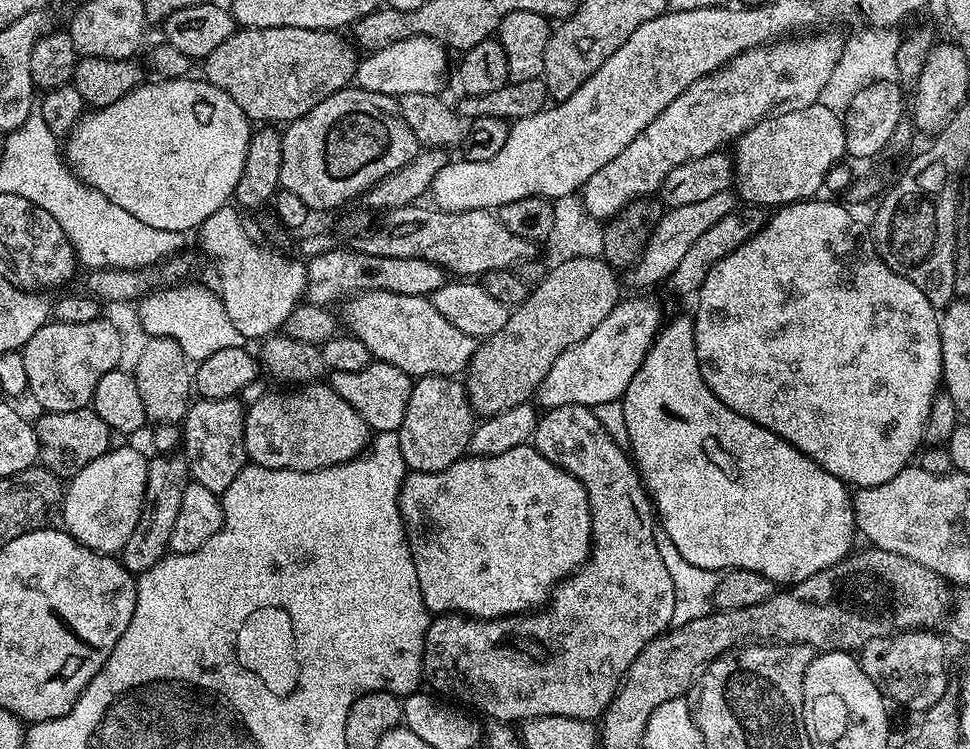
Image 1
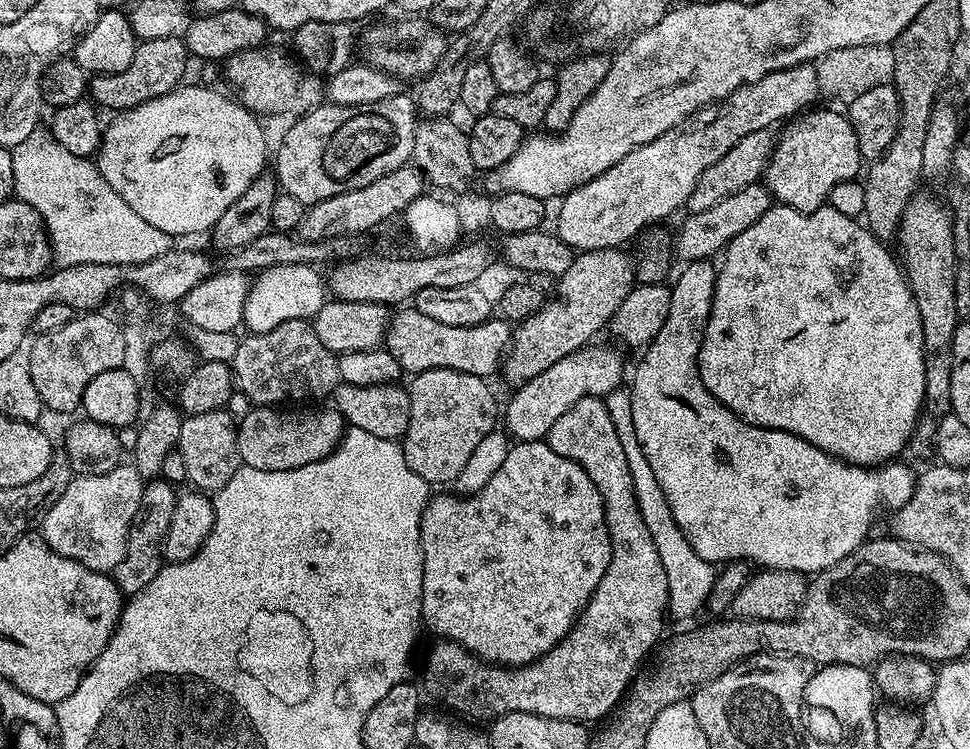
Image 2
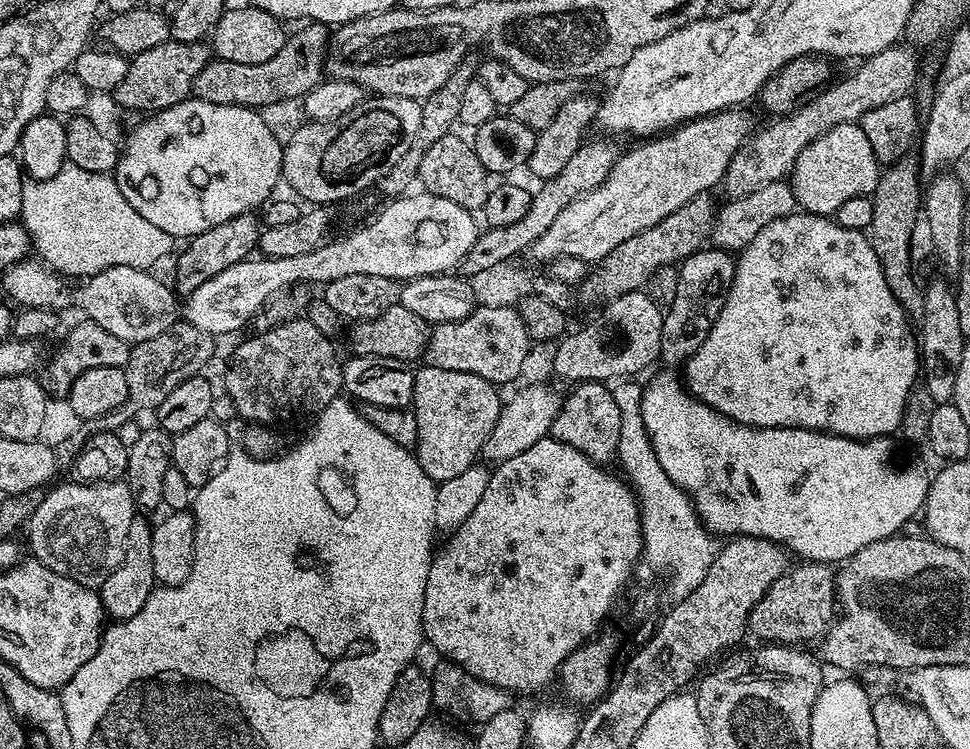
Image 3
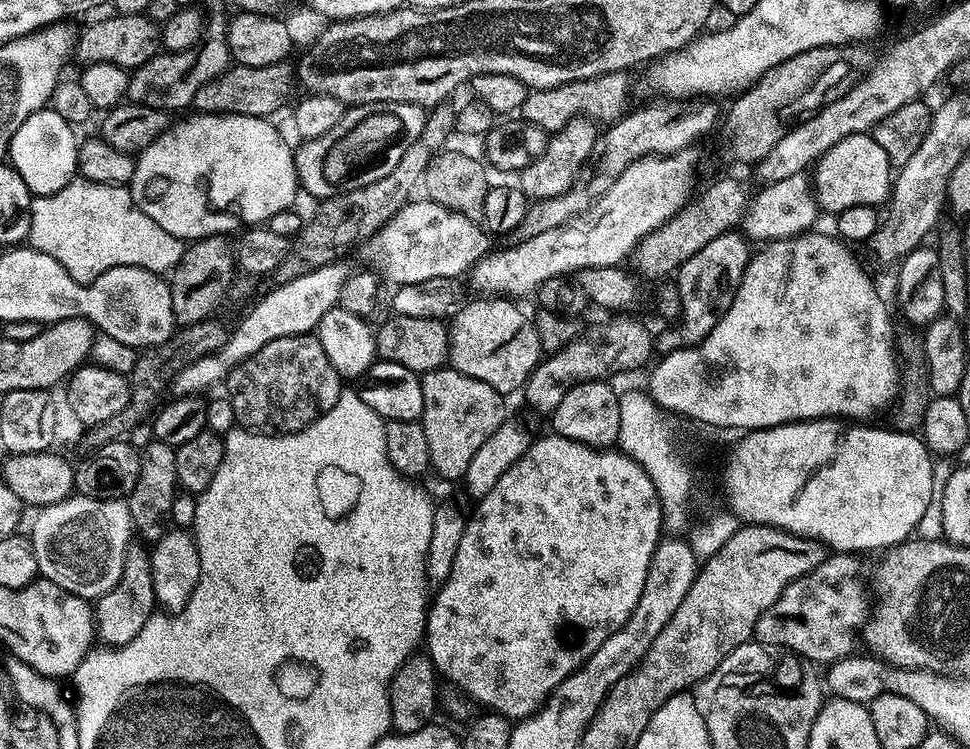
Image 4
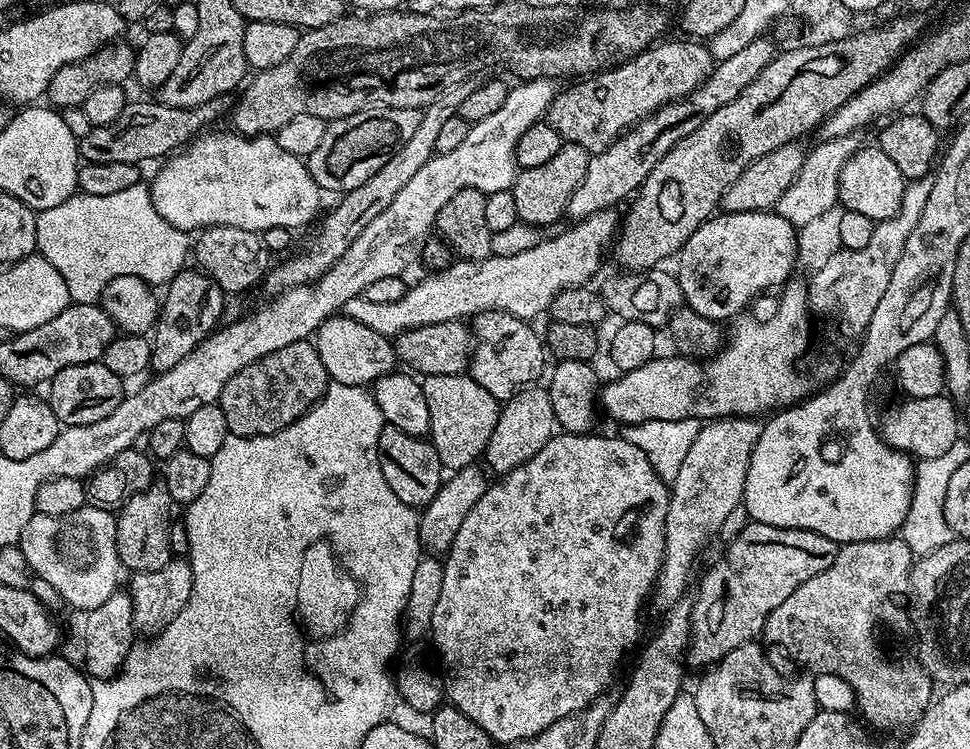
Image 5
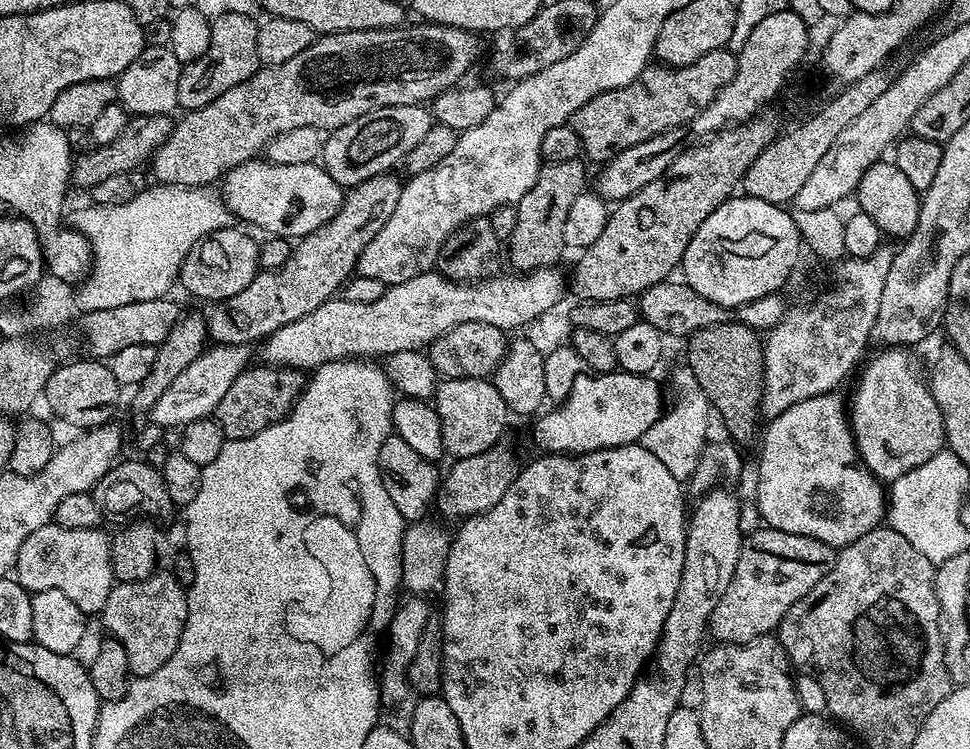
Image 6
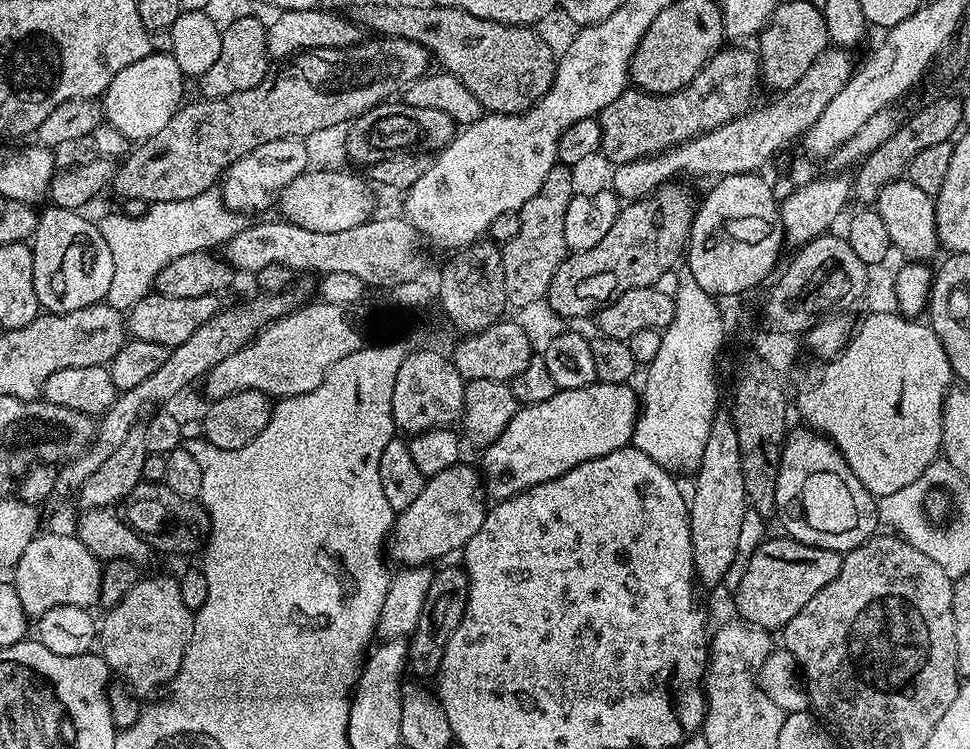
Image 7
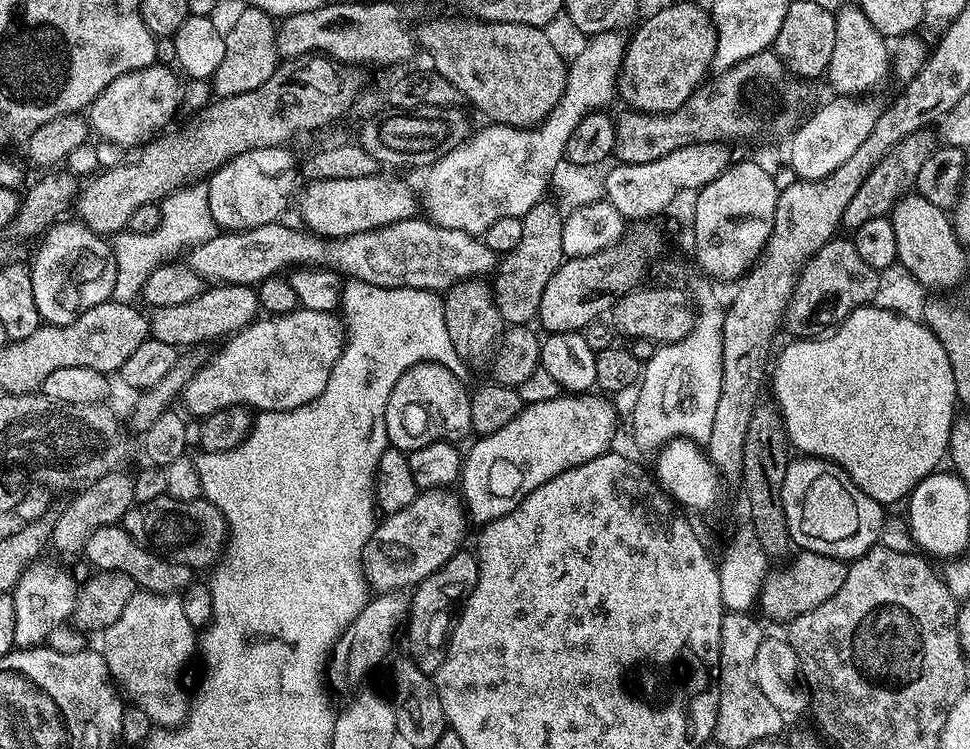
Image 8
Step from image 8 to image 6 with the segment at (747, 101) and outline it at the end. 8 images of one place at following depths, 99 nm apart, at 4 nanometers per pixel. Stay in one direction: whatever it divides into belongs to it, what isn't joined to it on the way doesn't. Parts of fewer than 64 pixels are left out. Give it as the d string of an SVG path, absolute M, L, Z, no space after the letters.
M719 48L681 68L649 66L633 84L618 90L606 90L590 98L590 102L575 112L570 121L574 134L580 139L583 155L589 161L607 162L622 150L646 142L646 138L689 124L699 112L706 110L706 106L710 106L710 102L714 102L726 82L734 78L736 58L735 51Z

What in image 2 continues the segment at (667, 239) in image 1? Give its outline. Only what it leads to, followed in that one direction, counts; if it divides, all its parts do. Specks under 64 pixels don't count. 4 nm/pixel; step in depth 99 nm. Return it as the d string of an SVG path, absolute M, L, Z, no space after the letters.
M757 182L746 186L746 190L738 190L738 194L730 194L722 198L722 202L710 206L710 210L685 215L680 233L677 231L674 236L675 255L679 259L681 256L681 261L687 262L715 257L715 252L716 255L723 253L728 243L738 238L742 230L754 226L754 222L758 222L758 218L762 218L762 214L766 214L766 210L772 207L773 203L772 193L763 183Z

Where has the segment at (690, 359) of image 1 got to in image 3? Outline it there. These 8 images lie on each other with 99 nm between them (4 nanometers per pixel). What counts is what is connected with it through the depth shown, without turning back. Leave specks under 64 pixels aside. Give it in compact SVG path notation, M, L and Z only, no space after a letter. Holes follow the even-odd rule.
M704 246L692 256L679 261L678 267L678 294L674 294L674 302L667 305L664 313L659 359L668 364L683 365L698 350L698 346L706 342L706 334L710 334L726 302L736 262L723 248ZM660 372L649 384L643 385L642 394L642 422L646 426L646 434L654 446L654 458L666 470L666 478L674 482L678 487L692 497L696 505L696 514L700 523L709 532L720 538L735 538L738 536L761 536L763 540L772 540L781 548L787 550L793 557L804 562L835 565L852 556L862 546L870 546L870 542L878 542L887 536L897 535L900 528L912 515L919 513L924 507L924 500L928 496L929 477L924 477L924 468L920 464L903 464L896 457L892 449L892 440L881 438L879 440L851 440L845 436L831 436L828 432L815 432L809 428L755 428L749 424L740 424L737 420L731 420L721 412L716 411L710 404L703 404L699 398L688 391L685 381L680 380L672 372Z

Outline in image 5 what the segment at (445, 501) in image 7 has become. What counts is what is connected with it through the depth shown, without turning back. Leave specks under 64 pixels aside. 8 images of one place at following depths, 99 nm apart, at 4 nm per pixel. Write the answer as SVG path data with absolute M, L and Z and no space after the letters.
M547 387L521 388L509 400L503 401L498 414L498 426L494 426L494 434L490 434L490 442L484 447L483 467L489 473L497 472L497 477L503 478L506 473L513 472L534 458L534 454L538 454L538 450L542 450L542 446L552 439L557 428L554 406L548 397Z

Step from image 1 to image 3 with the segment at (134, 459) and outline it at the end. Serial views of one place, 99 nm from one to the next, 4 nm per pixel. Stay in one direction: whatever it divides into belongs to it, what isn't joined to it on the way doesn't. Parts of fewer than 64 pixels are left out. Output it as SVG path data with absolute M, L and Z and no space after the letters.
M123 479L99 484L75 483L57 483L48 490L53 492L45 491L44 501L33 507L26 524L28 540L32 543L31 555L50 570L71 580L99 586L120 566L124 557L126 530L130 530L130 522L138 509Z

